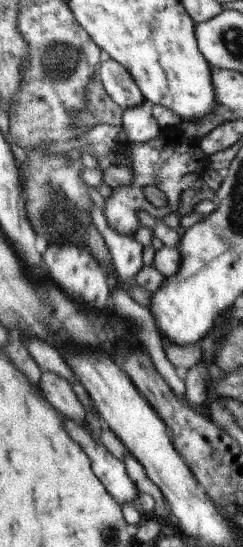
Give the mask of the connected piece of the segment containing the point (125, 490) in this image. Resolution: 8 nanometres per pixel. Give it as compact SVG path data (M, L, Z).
M79 424L71 426L71 436L79 440L79 446L91 460L91 470L105 492L119 505L133 502L139 492L135 484L129 480L123 464L107 452L103 444L95 442Z

